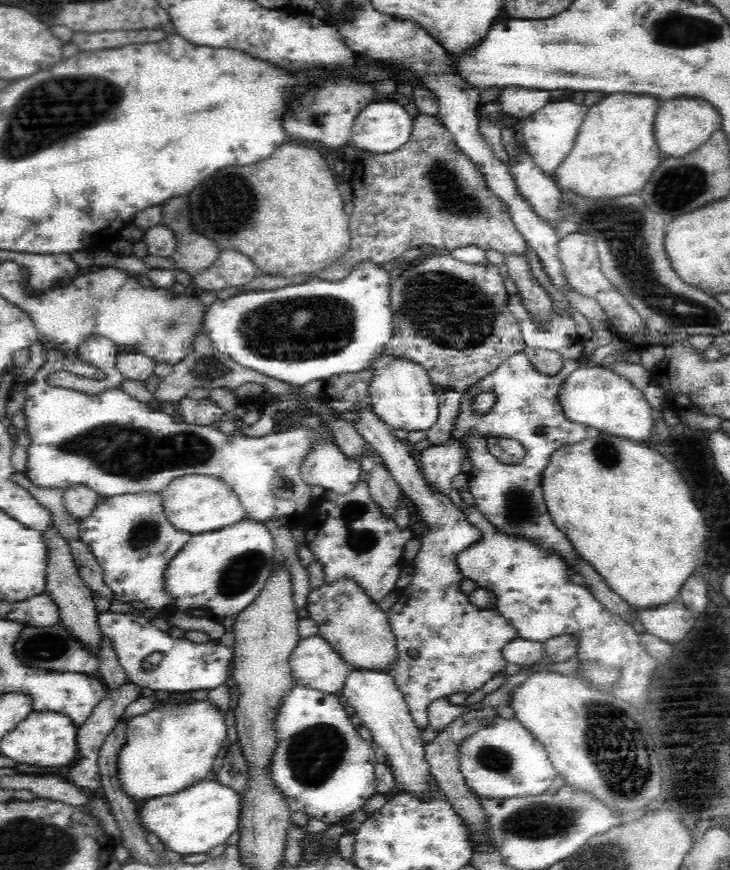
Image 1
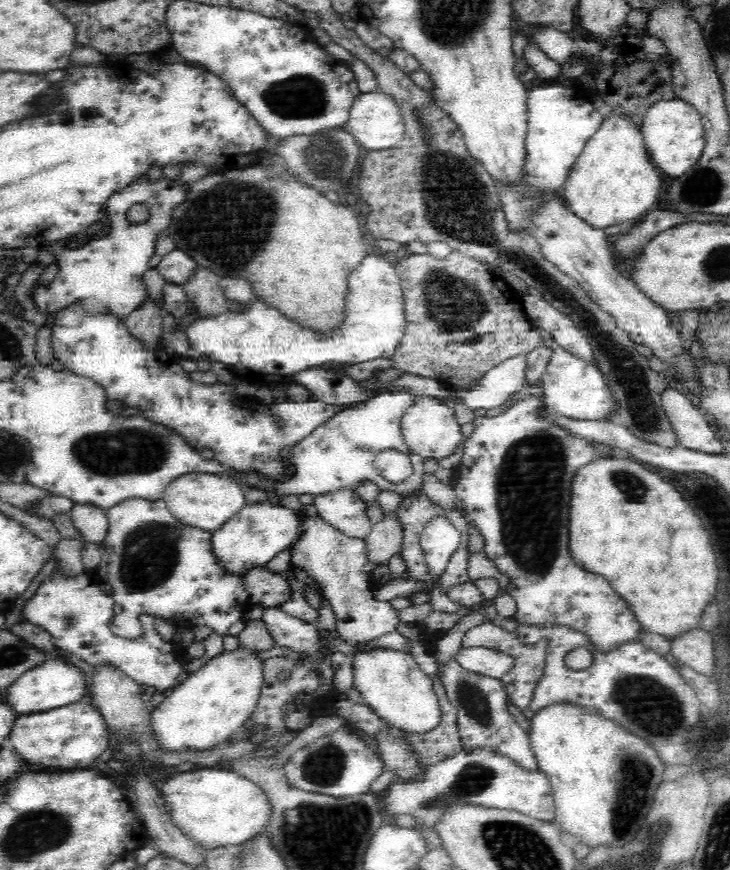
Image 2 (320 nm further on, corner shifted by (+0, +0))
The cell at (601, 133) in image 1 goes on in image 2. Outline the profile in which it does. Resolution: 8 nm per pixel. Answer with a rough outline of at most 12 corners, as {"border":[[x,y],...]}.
{"border":[[613,112],[562,194],[596,229],[656,207],[663,173],[641,128]]}

